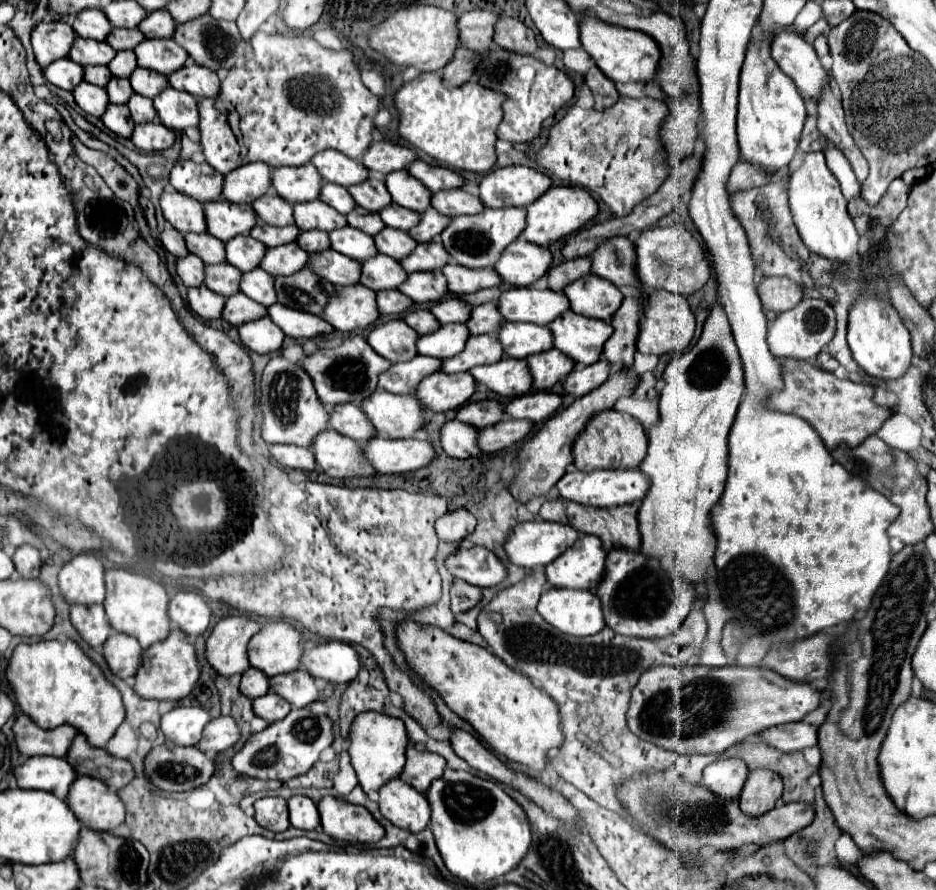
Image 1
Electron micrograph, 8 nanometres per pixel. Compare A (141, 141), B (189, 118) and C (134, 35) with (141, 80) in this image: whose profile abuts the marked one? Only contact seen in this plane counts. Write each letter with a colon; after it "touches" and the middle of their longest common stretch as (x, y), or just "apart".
A: apart
B: touches (159, 91)
C: apart

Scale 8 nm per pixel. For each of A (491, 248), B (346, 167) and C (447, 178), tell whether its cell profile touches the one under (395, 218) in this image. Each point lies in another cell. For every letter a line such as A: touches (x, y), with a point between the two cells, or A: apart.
A: apart
B: apart
C: apart

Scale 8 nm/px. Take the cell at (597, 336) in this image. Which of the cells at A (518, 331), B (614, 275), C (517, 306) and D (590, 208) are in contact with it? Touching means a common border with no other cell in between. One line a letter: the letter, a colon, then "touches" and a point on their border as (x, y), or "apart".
A: touches (551, 335)
B: apart
C: touches (557, 316)
D: apart

